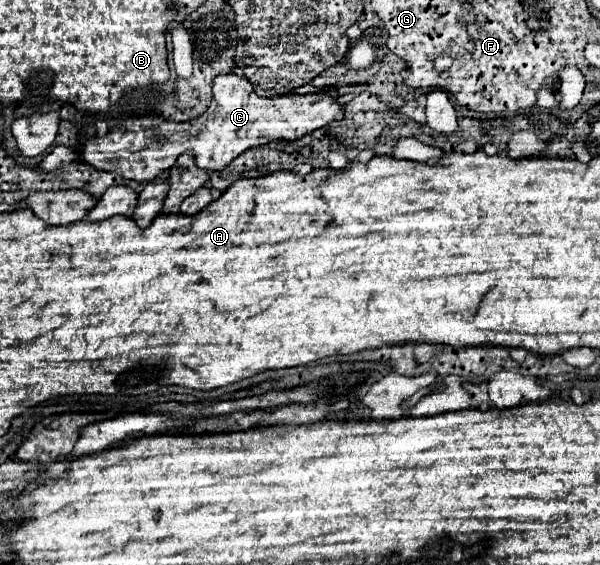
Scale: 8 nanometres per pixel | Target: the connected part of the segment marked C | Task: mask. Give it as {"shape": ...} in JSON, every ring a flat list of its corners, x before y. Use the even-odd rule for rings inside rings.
{"shape":[[228,73,228,75,218,75,214,79,214,85,212,85,212,103,208,107,208,111,204,115,200,115,198,119,192,119,192,121,184,121,184,123,174,123,174,121,166,121,166,119,160,119,160,117,142,117,142,119,128,119,124,125,112,129,108,135,104,137,94,137,94,139,88,139,82,147,82,161,84,163,90,163,94,165,96,169,102,169,102,171,112,171,112,173,118,173,120,177,124,179,134,179,138,183,144,183,144,181,152,181,156,175,160,175,164,169,170,169,176,159,186,153,186,151,192,151,196,161,202,163,204,159,204,165,200,165,202,169,208,169,208,171,220,171,224,169,234,157,238,157,240,153,244,153,246,149,250,147,258,147,258,145,264,145,264,143,270,143,274,139,286,139,286,141,294,141,294,139,300,139,302,135,314,131,314,129,320,129,320,127,326,127,328,123,332,121,338,121,340,117,344,115,342,111,342,105,338,105,332,97,326,97,324,93,314,93,314,95,294,95,294,93,288,93,288,95,276,95,276,97,260,97,256,95,252,83,246,79,246,77,240,77,240,75,234,75,234,73],[120,129,124,131,130,131,134,135,144,135,144,137,164,137,164,143,156,141,154,139,154,145,140,145,140,143,134,143,134,139,128,139,130,145,120,145]]}

